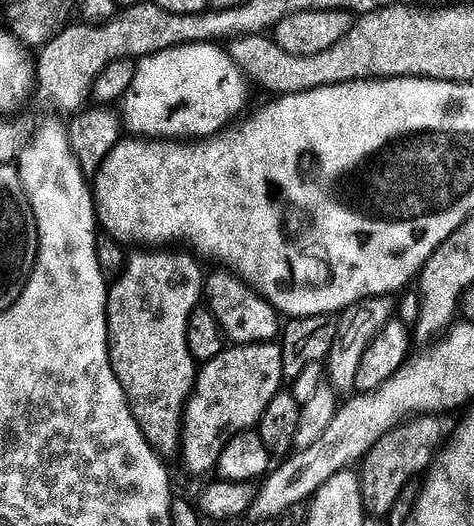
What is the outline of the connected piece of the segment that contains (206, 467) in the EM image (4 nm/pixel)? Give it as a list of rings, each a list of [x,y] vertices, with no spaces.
[[[273,343],[229,346],[215,358],[204,361],[200,365],[197,380],[193,384],[193,390],[181,418],[179,457],[181,456],[186,470],[191,475],[205,476],[208,472],[212,473],[229,443],[237,437],[238,433],[256,429],[271,400],[282,391],[281,383],[285,380],[287,369],[284,364],[282,345]]]

